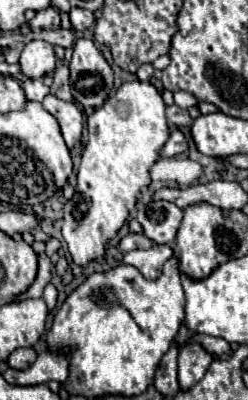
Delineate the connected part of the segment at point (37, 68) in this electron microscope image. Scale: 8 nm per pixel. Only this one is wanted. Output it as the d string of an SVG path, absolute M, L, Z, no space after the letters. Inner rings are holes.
M42 39L30 41L20 57L20 67L22 73L30 79L42 79L44 75L52 73L56 65L56 55L54 47Z

